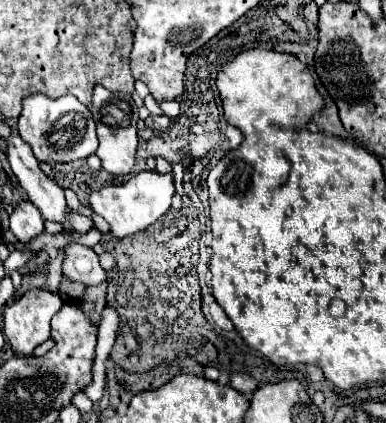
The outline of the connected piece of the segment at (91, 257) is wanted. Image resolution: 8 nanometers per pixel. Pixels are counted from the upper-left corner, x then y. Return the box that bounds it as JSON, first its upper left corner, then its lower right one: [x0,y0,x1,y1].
[62,243,106,287]

